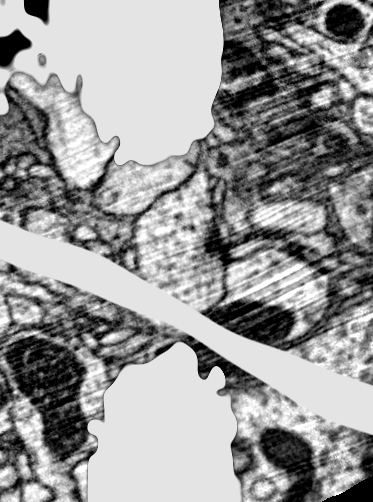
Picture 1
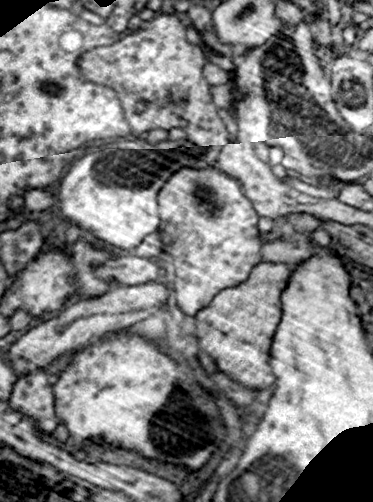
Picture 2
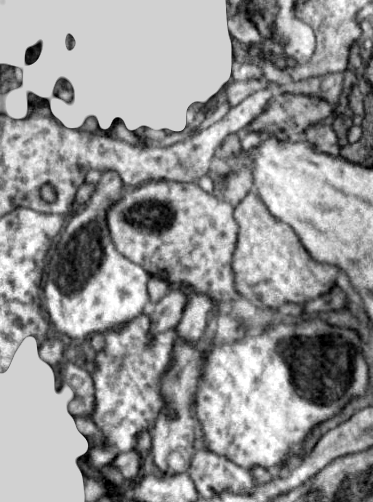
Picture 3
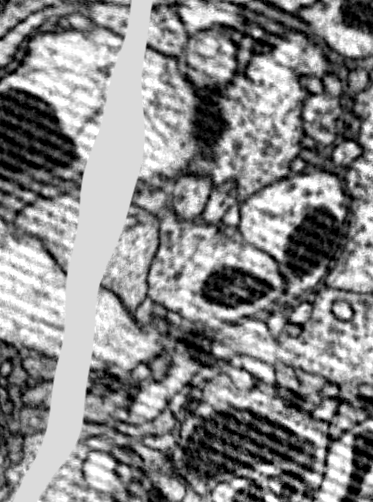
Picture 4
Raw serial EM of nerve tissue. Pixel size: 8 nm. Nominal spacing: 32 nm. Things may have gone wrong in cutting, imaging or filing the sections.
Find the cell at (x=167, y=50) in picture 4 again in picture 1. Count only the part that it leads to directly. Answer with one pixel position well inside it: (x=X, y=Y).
(x=372, y=116)

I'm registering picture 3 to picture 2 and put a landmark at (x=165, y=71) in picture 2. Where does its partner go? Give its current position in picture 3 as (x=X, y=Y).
(x=34, y=152)

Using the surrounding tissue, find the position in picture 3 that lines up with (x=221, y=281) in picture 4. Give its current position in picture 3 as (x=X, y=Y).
(x=161, y=223)

